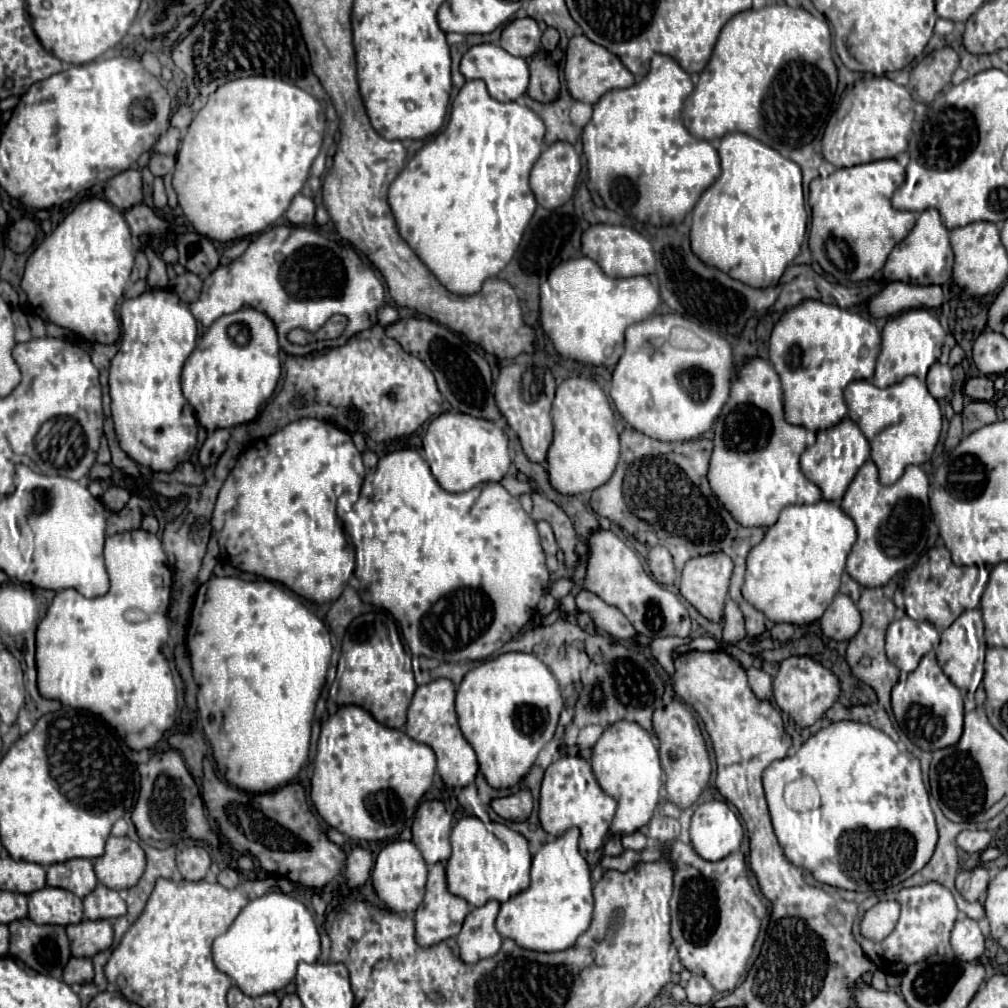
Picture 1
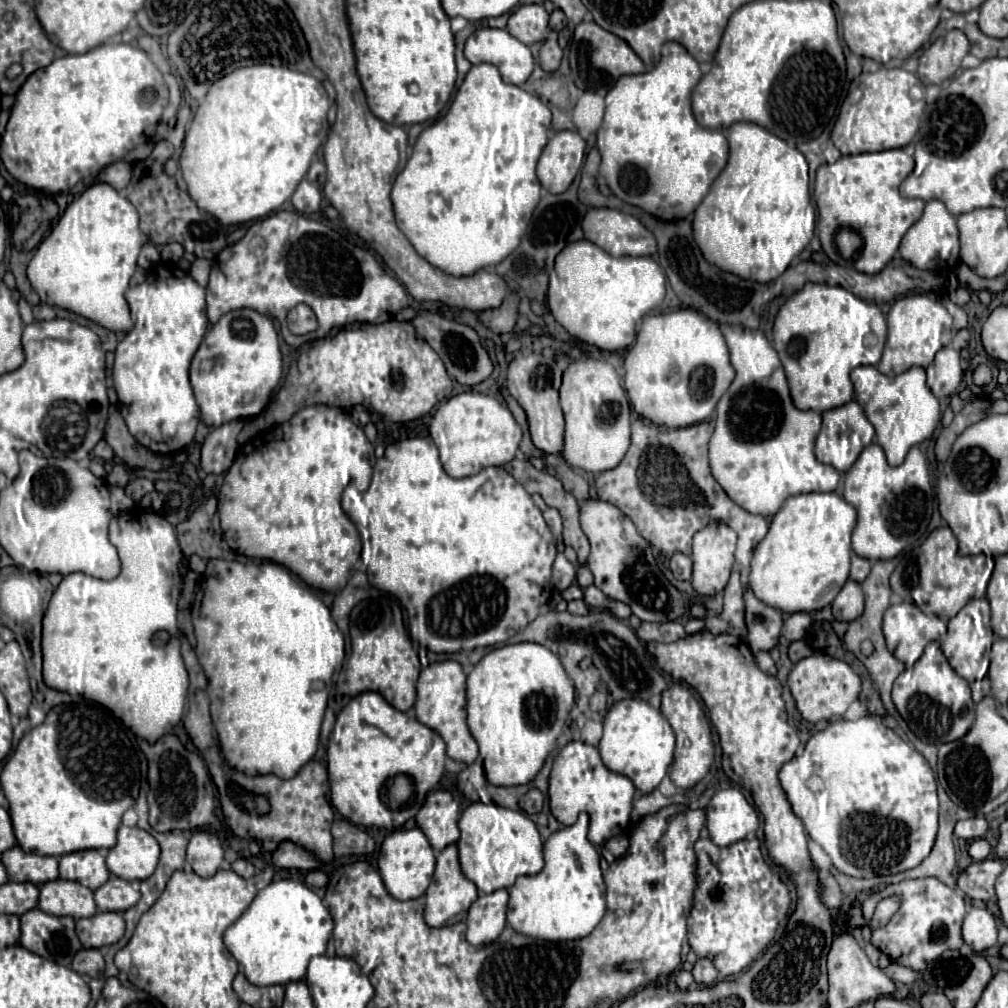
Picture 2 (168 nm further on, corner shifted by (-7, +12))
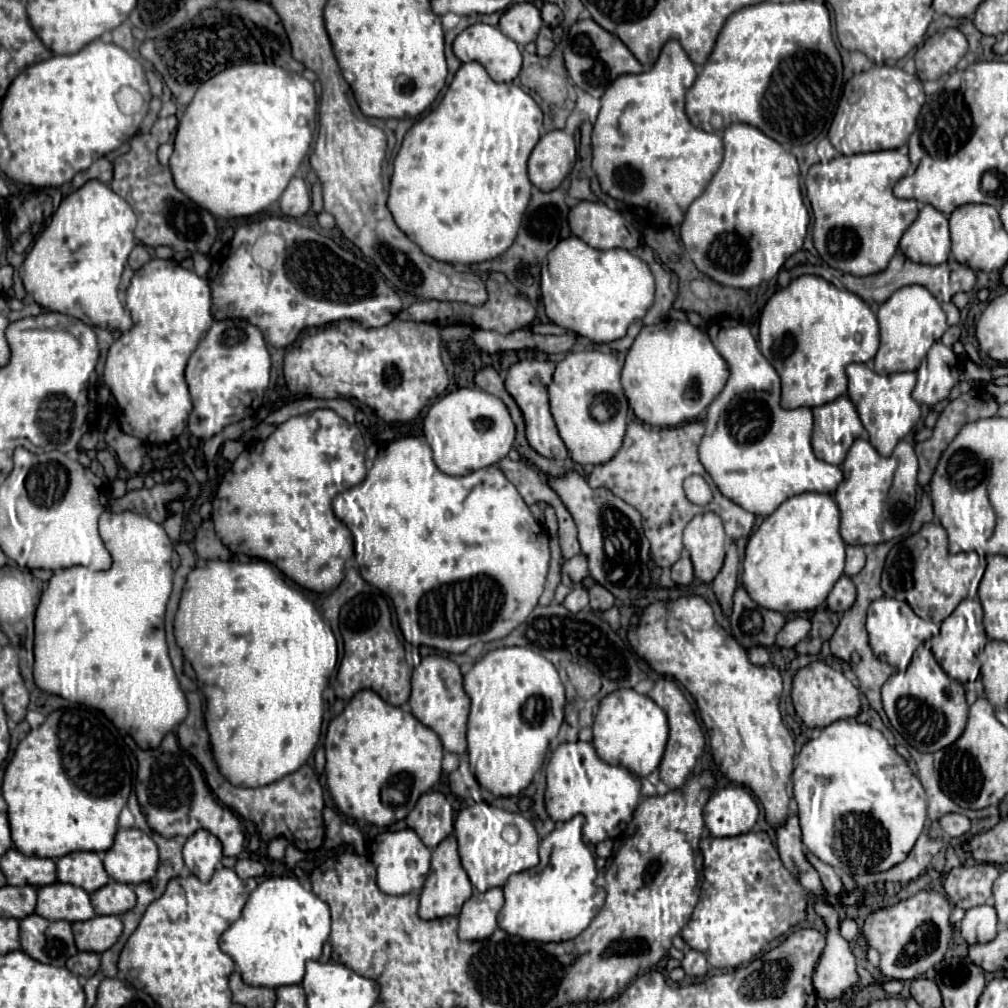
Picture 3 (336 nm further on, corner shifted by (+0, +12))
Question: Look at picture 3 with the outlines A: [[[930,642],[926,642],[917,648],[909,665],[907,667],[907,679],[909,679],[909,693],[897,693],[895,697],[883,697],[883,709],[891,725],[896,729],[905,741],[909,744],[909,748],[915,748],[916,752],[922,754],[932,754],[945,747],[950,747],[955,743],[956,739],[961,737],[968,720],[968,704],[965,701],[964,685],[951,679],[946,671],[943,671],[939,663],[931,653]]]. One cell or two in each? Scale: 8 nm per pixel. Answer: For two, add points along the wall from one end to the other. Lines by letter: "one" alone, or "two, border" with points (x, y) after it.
A: one

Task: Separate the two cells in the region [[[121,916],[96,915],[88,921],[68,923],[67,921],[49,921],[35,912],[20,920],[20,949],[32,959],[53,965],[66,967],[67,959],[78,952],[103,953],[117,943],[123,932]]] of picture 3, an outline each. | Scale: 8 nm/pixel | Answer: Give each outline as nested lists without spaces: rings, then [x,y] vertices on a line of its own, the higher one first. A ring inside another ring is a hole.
[[[35,912],[20,920],[20,949],[32,959],[55,967],[66,967],[67,959],[78,953],[72,923],[49,921]]]
[[[96,915],[88,921],[79,921],[72,924],[72,933],[78,952],[103,953],[117,943],[123,932],[121,916]]]

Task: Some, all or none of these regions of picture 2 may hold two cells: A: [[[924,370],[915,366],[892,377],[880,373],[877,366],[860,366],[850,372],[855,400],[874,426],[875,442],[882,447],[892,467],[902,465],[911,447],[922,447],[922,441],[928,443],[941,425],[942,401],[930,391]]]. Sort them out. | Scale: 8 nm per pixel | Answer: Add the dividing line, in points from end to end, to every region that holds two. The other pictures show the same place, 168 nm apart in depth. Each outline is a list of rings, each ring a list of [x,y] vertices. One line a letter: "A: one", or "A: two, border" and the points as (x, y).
A: one

